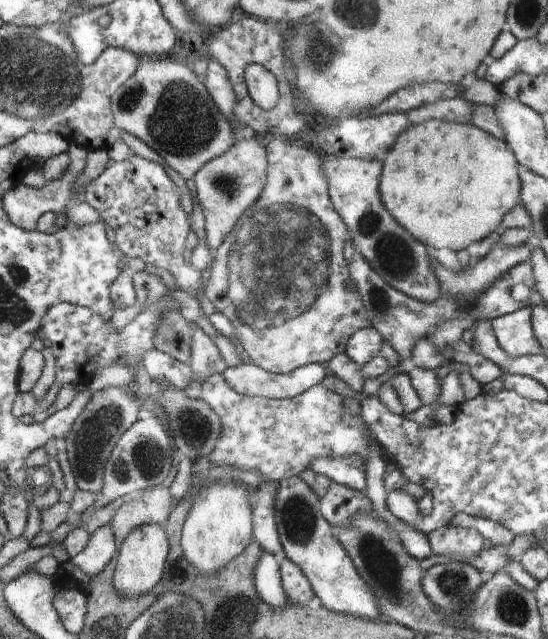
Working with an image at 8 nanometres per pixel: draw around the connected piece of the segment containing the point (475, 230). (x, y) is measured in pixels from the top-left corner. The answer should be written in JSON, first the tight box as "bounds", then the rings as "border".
{"bounds":[380,119,521,252],"border":[[[436,119],[429,120],[422,124],[412,124],[410,128],[400,133],[392,148],[387,152],[380,175],[381,199],[386,210],[392,214],[392,218],[398,224],[402,224],[416,240],[422,240],[422,244],[427,246],[429,250],[432,250],[432,248],[450,248],[447,251],[458,252],[467,249],[471,244],[486,238],[491,232],[494,232],[502,222],[504,215],[520,202],[521,182],[519,179],[519,169],[520,164],[507,144],[504,141],[498,140],[490,133],[484,132],[470,123],[449,123]]]}

